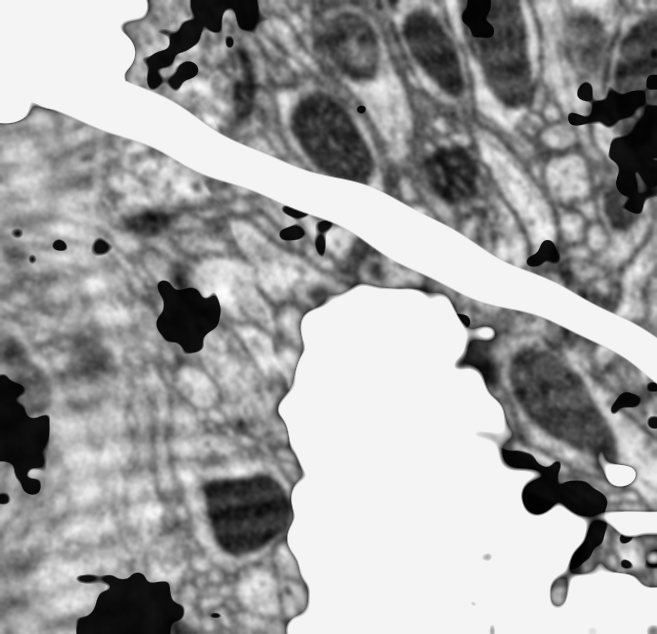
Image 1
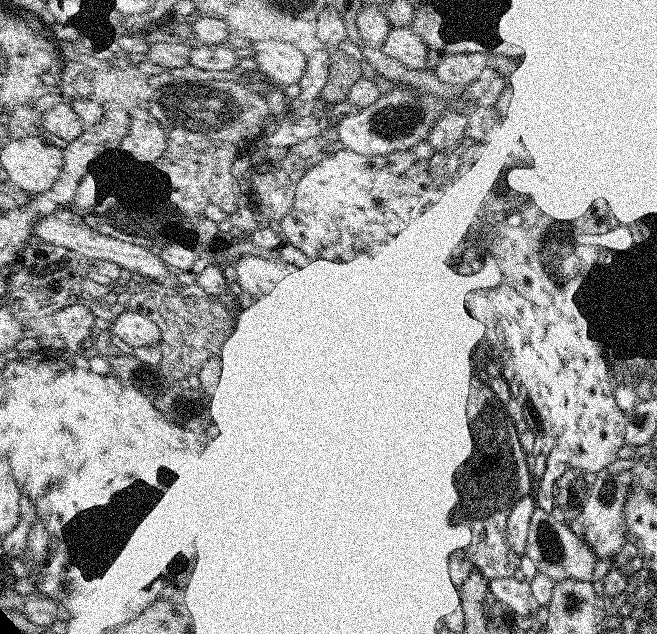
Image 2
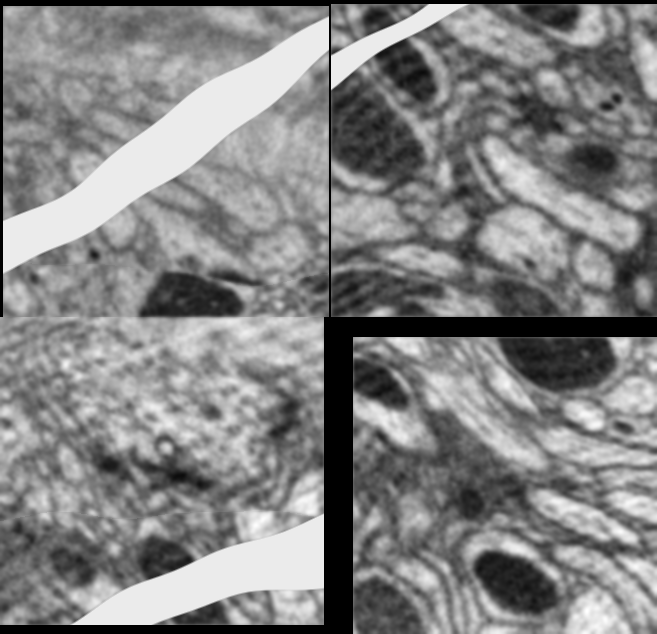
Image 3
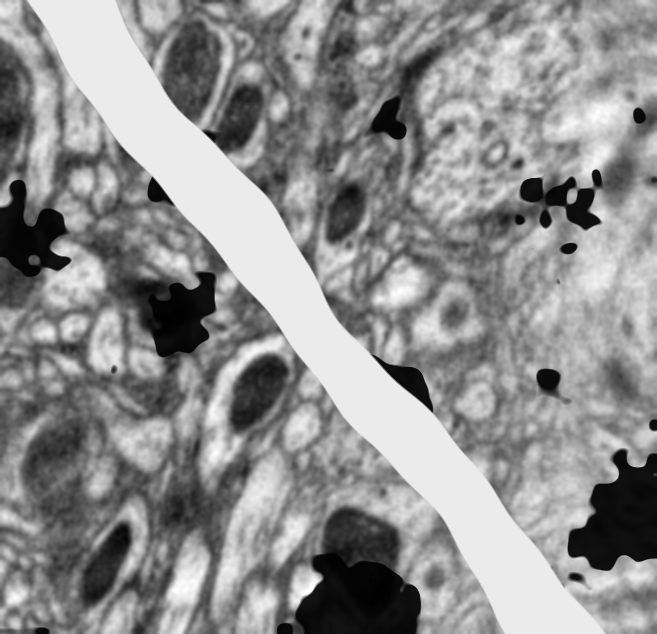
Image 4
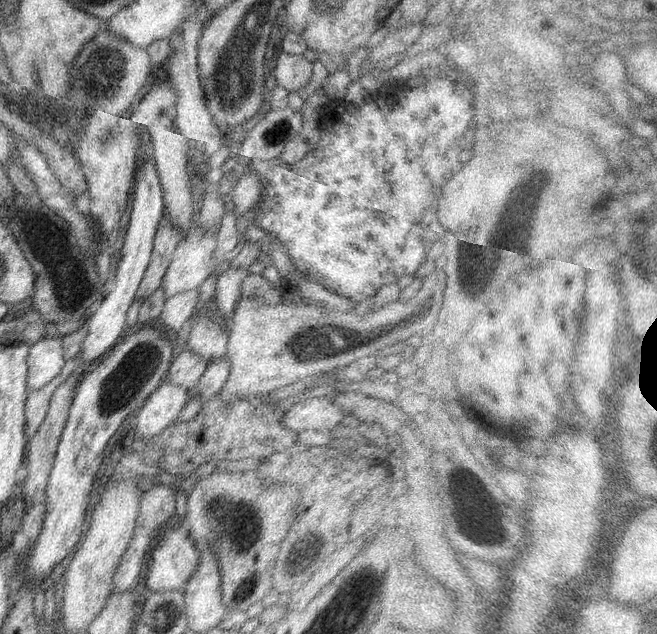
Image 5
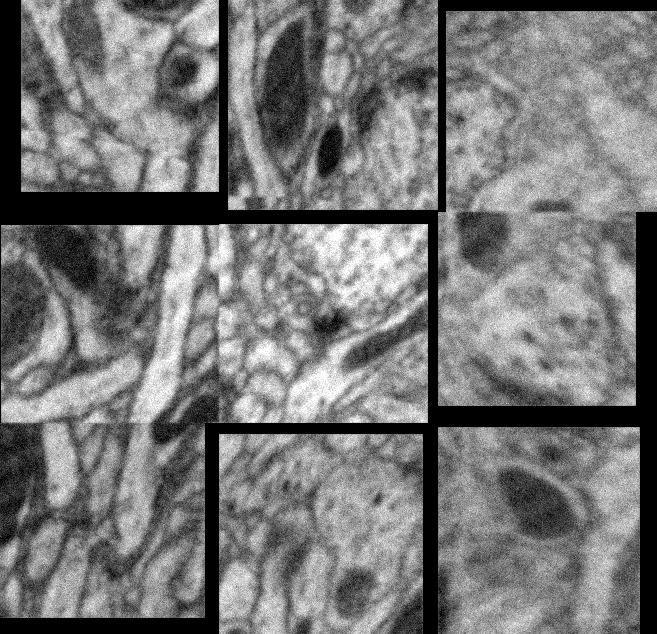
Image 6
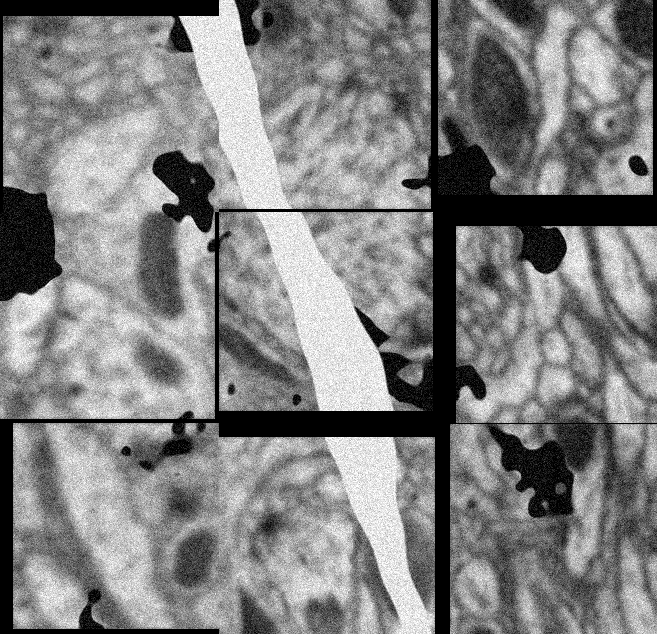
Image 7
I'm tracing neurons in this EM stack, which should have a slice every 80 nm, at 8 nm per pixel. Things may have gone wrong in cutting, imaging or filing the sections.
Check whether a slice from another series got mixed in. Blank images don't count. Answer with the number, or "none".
2

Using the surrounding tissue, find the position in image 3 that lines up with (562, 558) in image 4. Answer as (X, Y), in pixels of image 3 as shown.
(317, 179)

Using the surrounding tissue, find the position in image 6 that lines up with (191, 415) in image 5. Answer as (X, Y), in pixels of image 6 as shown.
(256, 454)

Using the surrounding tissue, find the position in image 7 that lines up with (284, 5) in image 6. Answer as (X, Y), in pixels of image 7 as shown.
(492, 10)

